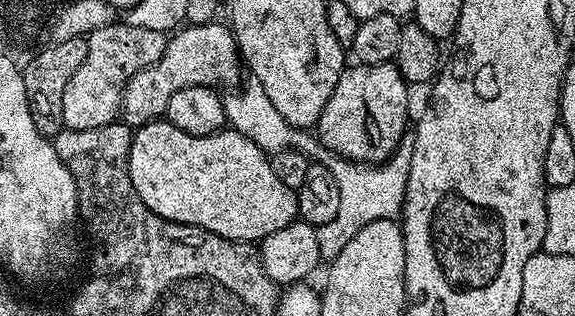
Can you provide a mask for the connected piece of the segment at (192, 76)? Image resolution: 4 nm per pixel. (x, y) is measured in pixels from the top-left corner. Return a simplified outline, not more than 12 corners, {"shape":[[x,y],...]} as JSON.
{"shape":[[186,24],[127,83],[119,114],[164,118],[188,85],[233,87],[243,62],[232,28]]}

